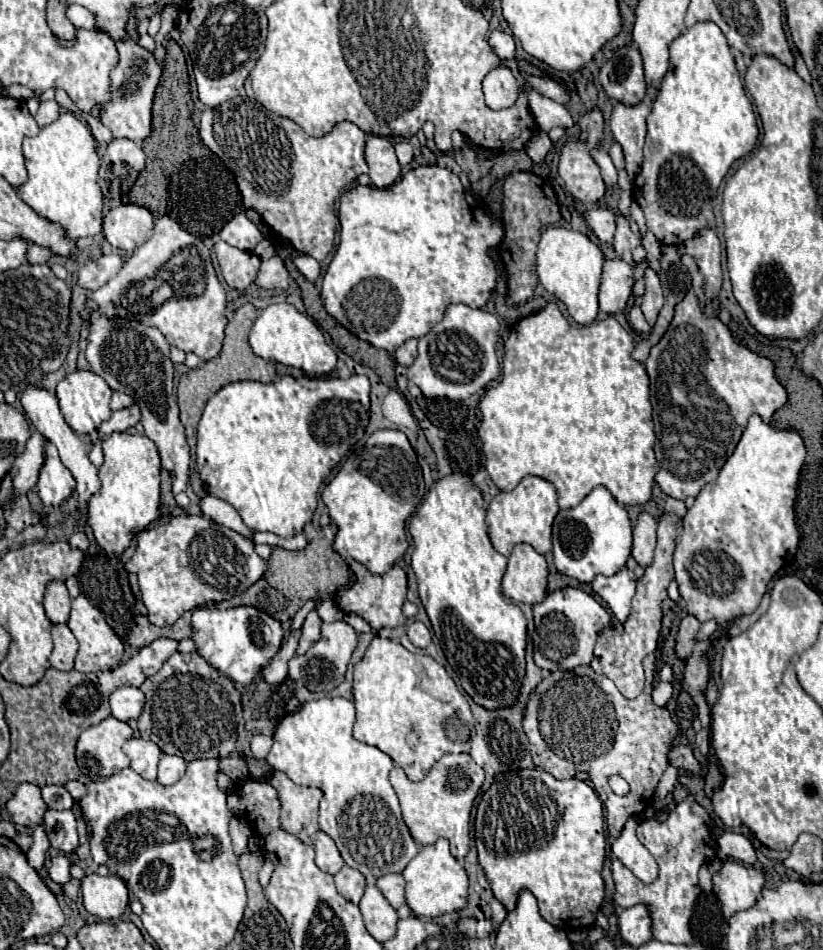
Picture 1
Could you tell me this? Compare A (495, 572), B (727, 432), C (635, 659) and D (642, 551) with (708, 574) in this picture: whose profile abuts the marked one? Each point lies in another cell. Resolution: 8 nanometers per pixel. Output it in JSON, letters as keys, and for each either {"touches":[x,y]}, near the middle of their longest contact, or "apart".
{"A":"apart","B":{"touches":[733,450]},"C":{"touches":[674,549]},"D":"apart"}

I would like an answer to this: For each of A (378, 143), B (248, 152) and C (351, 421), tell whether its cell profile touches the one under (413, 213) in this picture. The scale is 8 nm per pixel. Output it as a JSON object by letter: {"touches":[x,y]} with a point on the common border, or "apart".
{"A":{"touches":[383,188]},"B":{"touches":[345,189]},"C":"apart"}

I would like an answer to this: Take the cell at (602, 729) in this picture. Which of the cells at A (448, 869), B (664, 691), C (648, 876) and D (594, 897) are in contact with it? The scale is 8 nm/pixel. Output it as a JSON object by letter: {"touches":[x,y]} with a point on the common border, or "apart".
{"A":"apart","B":{"touches":[654,701]},"C":{"touches":[623,826]},"D":{"touches":[603,812]}}

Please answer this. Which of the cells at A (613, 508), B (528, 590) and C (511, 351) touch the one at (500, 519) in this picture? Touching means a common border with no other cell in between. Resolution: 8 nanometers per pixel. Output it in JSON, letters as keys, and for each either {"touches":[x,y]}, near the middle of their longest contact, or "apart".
{"A":{"touches":[551,530]},"B":{"touches":[529,545]},"C":{"touches":[540,478]}}

